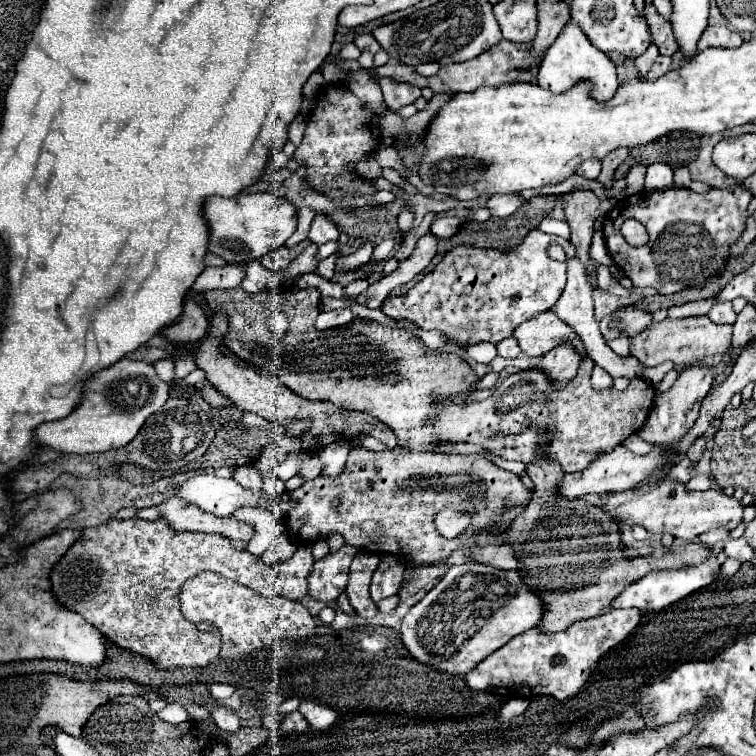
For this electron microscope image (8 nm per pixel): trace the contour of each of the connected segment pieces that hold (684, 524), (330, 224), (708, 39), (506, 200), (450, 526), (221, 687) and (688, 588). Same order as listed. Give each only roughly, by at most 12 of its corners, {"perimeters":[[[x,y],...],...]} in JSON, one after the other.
{"perimeters":[[[656,480],[616,492],[614,520],[692,540],[736,528],[744,504],[722,490]],[[316,214],[308,238],[314,244],[338,240],[340,228],[326,214]],[[708,26],[698,40],[704,48],[738,48],[742,38],[728,26]],[[498,194],[486,200],[492,216],[510,216],[524,200],[516,194]],[[452,508],[436,514],[436,528],[454,538],[468,528],[466,516]],[[208,684],[216,700],[232,696],[234,686]],[[716,556],[656,570],[626,588],[612,608],[658,612],[718,578]]]}

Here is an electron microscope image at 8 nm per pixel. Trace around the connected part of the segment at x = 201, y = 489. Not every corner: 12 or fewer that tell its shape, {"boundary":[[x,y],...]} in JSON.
{"boundary":[[188,478],[178,494],[218,518],[240,506],[260,506],[282,521],[292,506],[244,490],[234,478]]}

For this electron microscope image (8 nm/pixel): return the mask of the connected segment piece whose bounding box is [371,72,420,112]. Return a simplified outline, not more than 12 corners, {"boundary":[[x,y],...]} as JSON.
{"boundary":[[388,77],[378,82],[388,110],[396,112],[412,104],[420,90],[412,84],[400,84]]}

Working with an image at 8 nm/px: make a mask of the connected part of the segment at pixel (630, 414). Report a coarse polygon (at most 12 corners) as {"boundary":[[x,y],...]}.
{"boundary":[[594,362],[554,388],[508,376],[434,422],[442,442],[532,464],[538,438],[566,474],[646,422],[654,386],[594,392]]}

